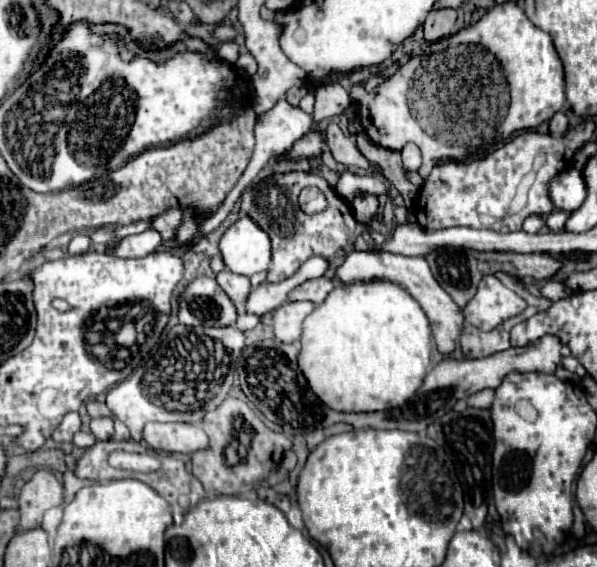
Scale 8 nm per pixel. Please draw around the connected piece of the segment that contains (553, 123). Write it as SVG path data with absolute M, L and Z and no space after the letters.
M564 112L554 114L554 118L550 120L550 132L552 134L564 134L568 130L568 118Z

